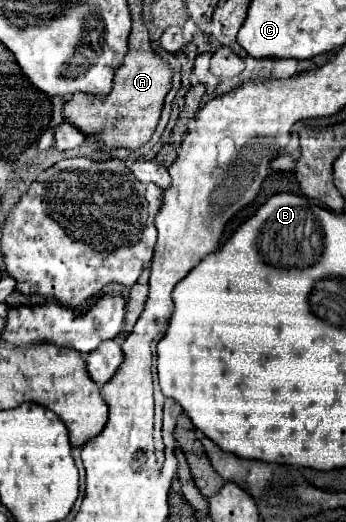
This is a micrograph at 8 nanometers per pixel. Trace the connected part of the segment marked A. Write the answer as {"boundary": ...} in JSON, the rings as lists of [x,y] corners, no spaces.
{"boundary":[[[132,30],[128,38],[128,52],[124,56],[122,66],[116,70],[112,96],[100,102],[98,98],[84,98],[84,94],[76,94],[64,104],[64,118],[76,126],[80,132],[92,136],[102,150],[110,148],[130,148],[136,150],[146,144],[160,120],[164,98],[170,90],[172,70],[168,62],[158,60],[148,42],[146,30]]]}

